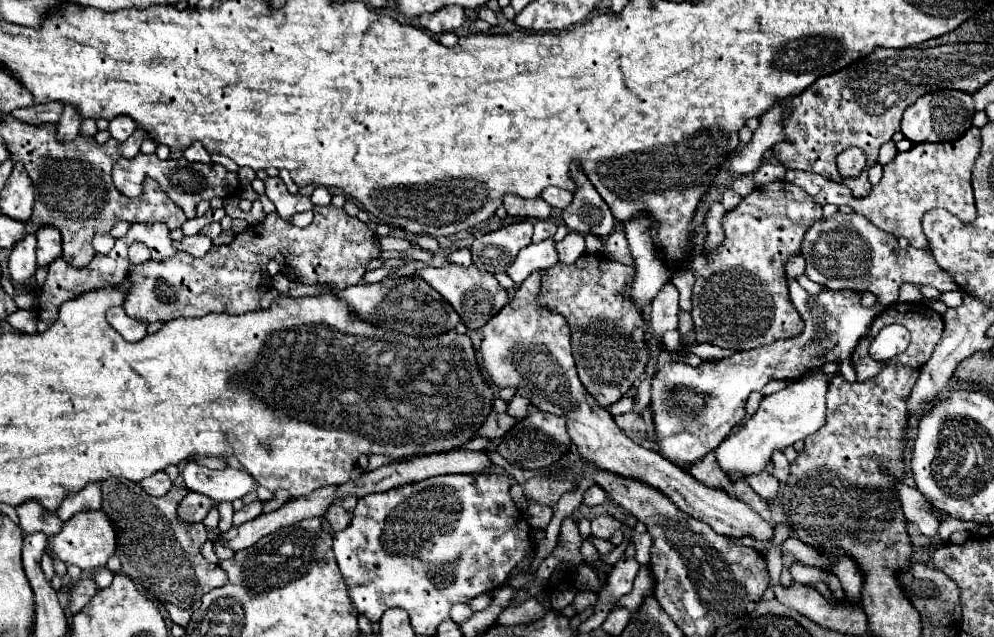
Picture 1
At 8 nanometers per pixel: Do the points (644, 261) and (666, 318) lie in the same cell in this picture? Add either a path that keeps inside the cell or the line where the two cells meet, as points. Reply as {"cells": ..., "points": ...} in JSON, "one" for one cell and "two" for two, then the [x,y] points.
{"cells":"two","points":[[648,310],[650,309],[651,302],[656,298],[656,295],[658,295],[658,293],[664,288],[664,285],[667,285],[669,282],[671,282]]}

